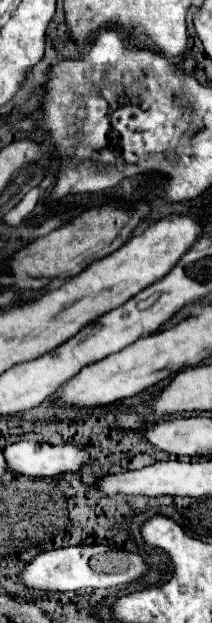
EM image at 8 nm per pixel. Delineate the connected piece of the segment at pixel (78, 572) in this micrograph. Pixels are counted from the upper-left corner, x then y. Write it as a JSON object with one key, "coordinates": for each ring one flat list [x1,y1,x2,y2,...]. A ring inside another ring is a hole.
{"coordinates":[[69,546,57,548,49,552,37,554,31,562,27,562,17,576,17,582,31,590,45,592,67,592,81,588,113,588,127,584,139,578,147,570,143,558,139,554,111,550,109,546]]}

